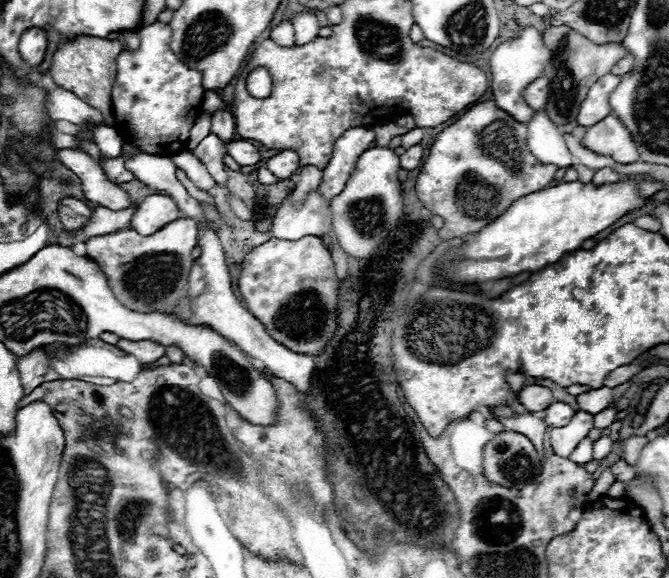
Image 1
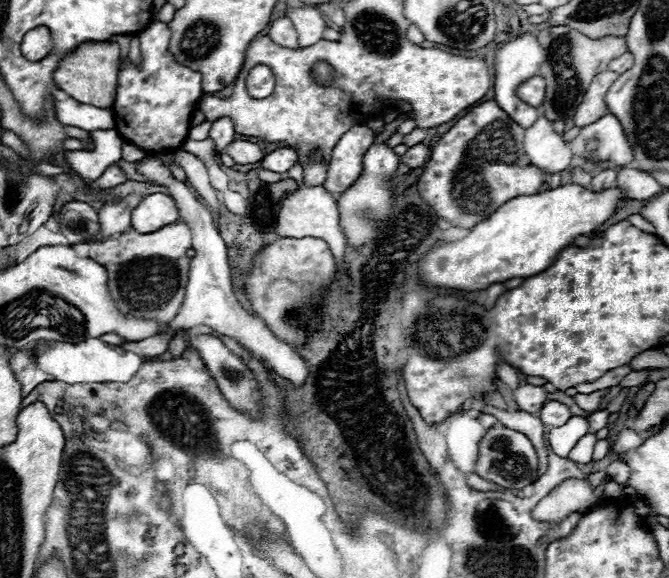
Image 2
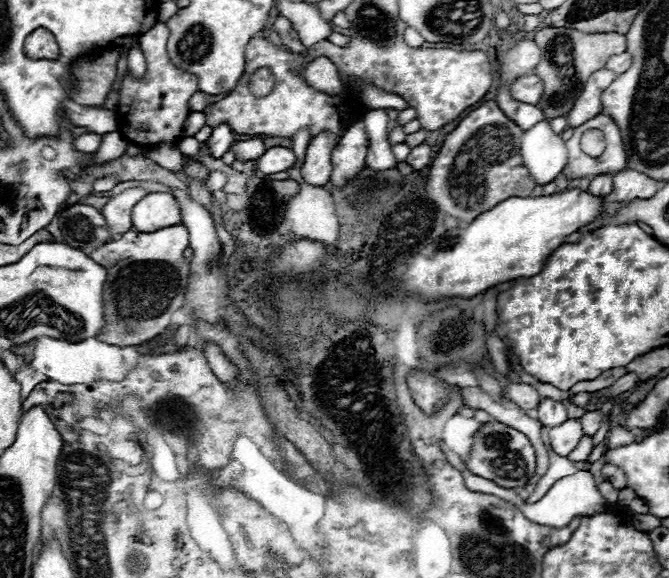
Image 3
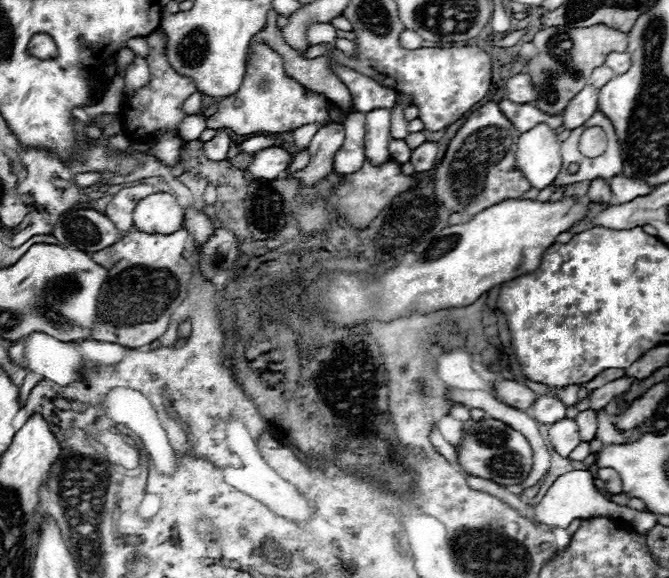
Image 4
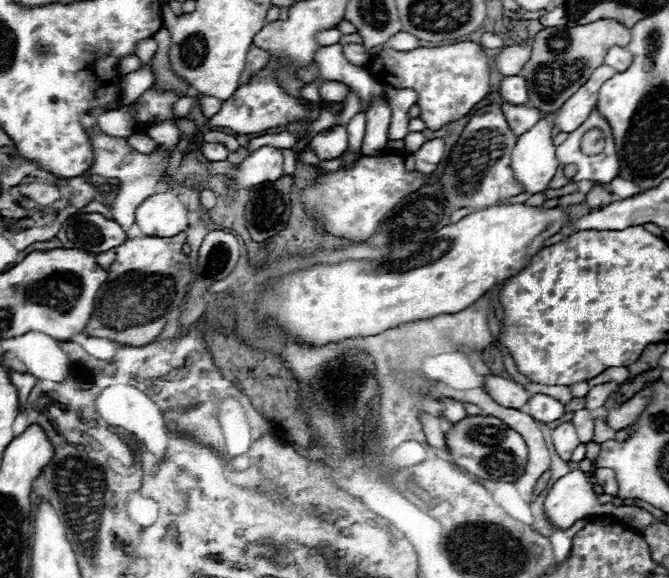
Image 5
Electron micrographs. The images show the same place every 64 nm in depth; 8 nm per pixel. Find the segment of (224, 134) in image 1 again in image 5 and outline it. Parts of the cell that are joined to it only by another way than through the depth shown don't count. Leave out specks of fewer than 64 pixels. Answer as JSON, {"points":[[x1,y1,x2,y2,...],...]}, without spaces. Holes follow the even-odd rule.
{"points":[[204,142,200,150,202,150,204,158,206,158,206,160,210,160,210,162,220,162,220,160,226,160,226,156,228,156,226,146,224,146,224,144,220,144,220,142,214,142,214,144]]}

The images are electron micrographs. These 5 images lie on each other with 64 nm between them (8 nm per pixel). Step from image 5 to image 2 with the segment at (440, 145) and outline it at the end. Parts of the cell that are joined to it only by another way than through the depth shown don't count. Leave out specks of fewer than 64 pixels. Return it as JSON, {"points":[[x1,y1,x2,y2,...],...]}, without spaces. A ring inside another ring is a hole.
{"points":[[416,144,412,148,408,148,408,152,400,158,402,164,406,164,408,168,420,168,424,166,424,162,428,160,430,156,430,150,424,146,424,144]]}

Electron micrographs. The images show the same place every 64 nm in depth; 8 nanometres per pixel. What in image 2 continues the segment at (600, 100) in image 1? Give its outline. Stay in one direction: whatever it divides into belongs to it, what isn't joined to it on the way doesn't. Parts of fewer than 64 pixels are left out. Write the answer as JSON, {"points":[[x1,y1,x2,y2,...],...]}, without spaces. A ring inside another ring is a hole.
{"points":[[606,70,604,74,598,74,598,76,592,80,590,88,588,88,586,94,584,94,582,104,578,106,578,110,576,110,576,114,574,114,574,124,576,124,576,126,588,126,588,124,592,124,592,122,596,122,598,118,602,118,602,116,608,114,608,112,606,112,604,96,606,96,608,88,616,82,616,78,618,78,616,72]]}

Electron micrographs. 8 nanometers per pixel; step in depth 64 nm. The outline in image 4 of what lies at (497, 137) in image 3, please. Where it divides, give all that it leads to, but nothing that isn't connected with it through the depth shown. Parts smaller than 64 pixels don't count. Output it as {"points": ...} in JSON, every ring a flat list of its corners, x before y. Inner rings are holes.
{"points":[[488,102,472,112,456,136,450,140,442,162,434,174,434,194,450,210,466,214,468,218,478,212,508,200,520,198,532,186,516,168,516,144,520,132,500,112,496,102]]}

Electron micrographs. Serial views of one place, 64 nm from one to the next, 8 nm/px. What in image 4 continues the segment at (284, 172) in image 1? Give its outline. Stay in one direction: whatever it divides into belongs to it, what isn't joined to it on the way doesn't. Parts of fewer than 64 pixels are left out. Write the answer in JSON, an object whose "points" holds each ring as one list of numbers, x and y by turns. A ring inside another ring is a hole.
{"points":[[272,146,254,154,254,160,246,172,250,174,250,180,276,180,278,174,290,166,290,162,292,154,288,150]]}

